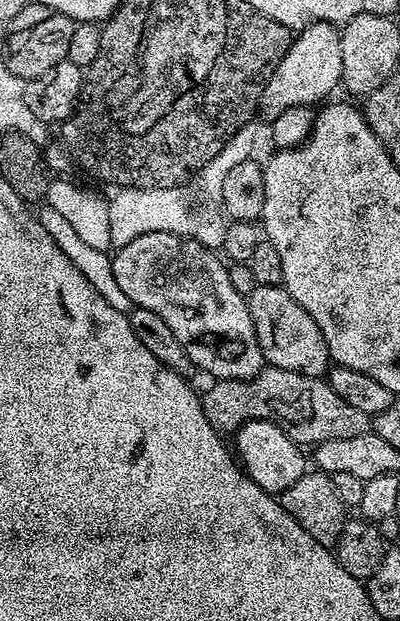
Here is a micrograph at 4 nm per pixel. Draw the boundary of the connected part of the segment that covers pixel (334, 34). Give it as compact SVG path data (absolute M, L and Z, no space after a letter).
M310 24L291 39L290 49L276 66L272 78L268 78L268 86L264 86L260 112L266 115L267 121L276 119L289 108L321 105L327 99L325 96L341 85L344 66L340 58L341 37L341 31L333 24Z

